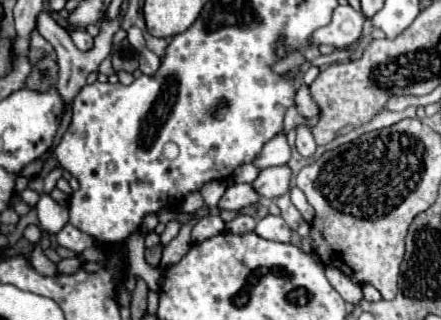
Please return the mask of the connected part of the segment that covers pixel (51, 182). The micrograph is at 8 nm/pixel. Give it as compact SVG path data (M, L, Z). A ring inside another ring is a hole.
M59 165L53 171L51 171L44 179L44 193L50 194L51 191L56 187L58 179L62 177L63 168Z

